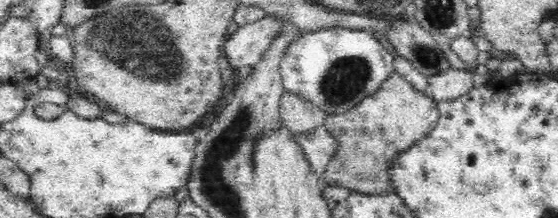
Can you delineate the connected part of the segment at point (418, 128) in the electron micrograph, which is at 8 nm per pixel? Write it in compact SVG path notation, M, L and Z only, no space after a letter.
M395 71L376 93L365 97L346 113L325 117L323 127L338 141L338 148L320 178L322 183L366 194L394 193L389 177L394 157L430 133L439 115L436 101L429 93L418 92Z

